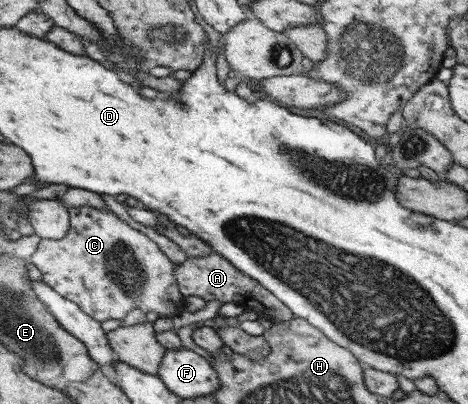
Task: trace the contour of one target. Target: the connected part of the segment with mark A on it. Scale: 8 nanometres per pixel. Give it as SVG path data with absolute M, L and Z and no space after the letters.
M219 253L187 258L181 265L176 266L175 277L179 290L185 297L200 296L205 300L219 300L222 304L235 302L244 308L250 308L261 319L267 317L273 322L288 321L296 317L294 312L277 298L277 295L265 288L256 278L242 273L228 258Z

